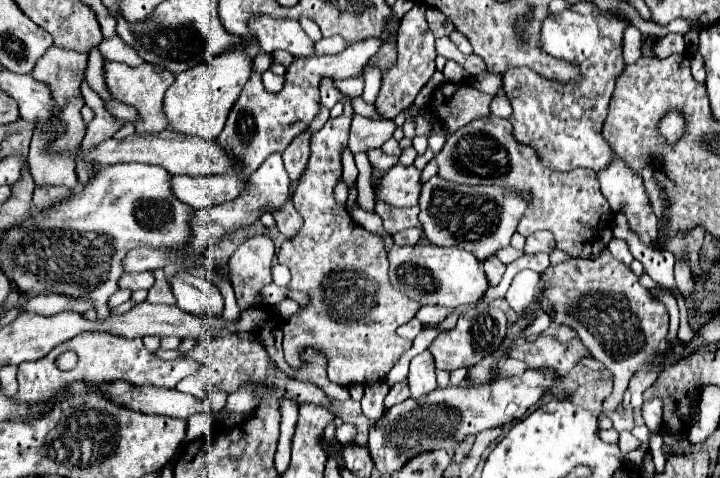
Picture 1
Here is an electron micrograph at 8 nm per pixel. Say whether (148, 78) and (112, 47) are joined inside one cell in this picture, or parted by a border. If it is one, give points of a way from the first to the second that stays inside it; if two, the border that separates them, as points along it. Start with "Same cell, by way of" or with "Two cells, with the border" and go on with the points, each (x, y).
Two cells, with the border (106, 61), (122, 62), (132, 67), (140, 66), (143, 62)

